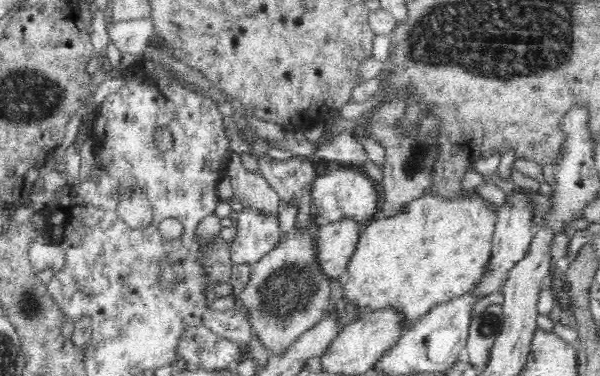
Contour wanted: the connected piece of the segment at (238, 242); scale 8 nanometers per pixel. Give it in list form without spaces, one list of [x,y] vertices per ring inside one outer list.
[[[245,207],[236,220],[237,235],[231,243],[231,260],[234,265],[247,264],[252,267],[254,262],[262,259],[282,239],[279,217],[273,217],[265,211],[254,207]]]

